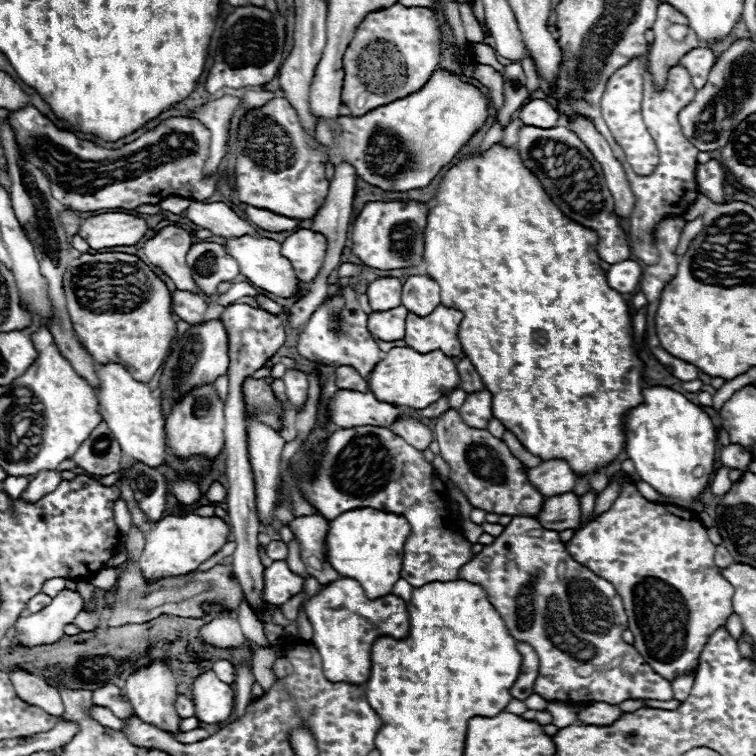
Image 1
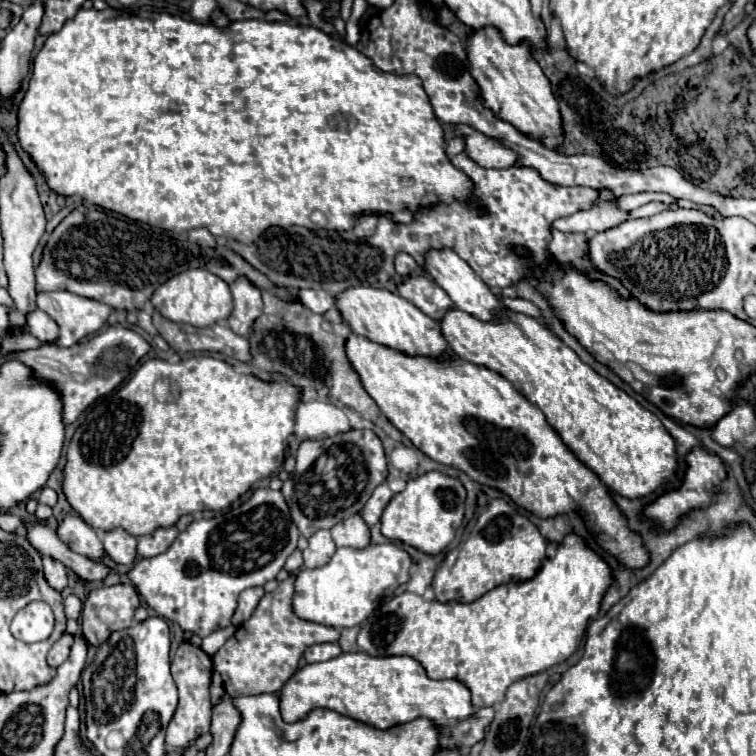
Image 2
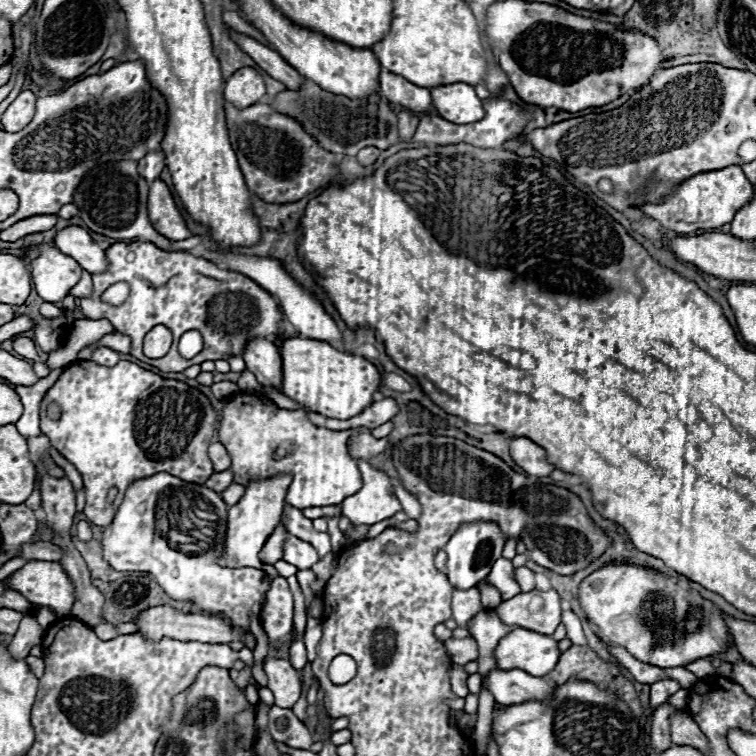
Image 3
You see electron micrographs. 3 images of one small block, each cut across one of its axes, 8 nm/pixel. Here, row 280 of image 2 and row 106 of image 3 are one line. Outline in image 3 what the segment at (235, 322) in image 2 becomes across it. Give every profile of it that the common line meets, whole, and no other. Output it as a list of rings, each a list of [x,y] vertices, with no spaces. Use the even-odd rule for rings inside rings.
[[[240,68],[238,72],[234,72],[234,76],[226,78],[224,96],[238,110],[256,104],[264,94],[266,94],[264,80],[258,76],[254,68]]]

